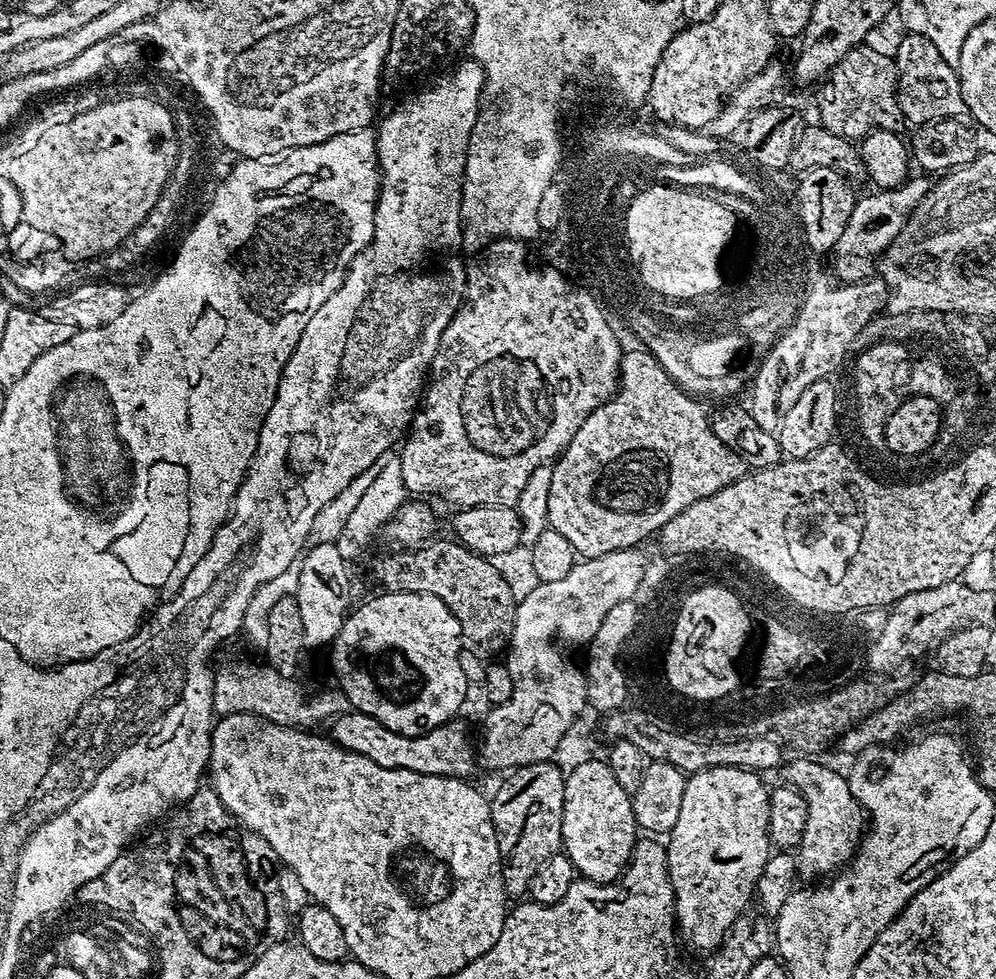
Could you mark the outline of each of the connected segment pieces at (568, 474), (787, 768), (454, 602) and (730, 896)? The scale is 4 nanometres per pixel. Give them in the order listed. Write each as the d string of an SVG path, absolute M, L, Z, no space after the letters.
M636 346L633 352L625 351L620 358L620 383L611 398L604 404L599 404L589 416L581 420L578 430L572 436L570 443L564 447L558 459L551 465L552 477L550 478L550 496L548 498L548 527L558 530L566 542L570 542L577 557L593 560L602 554L617 552L623 548L636 548L643 544L652 532L655 532L670 518L682 514L686 506L698 502L707 496L713 496L718 490L730 486L745 475L746 465L743 458L732 449L728 449L712 433L709 424L709 413L704 410L688 392L668 376L666 370L643 347Z
M796 758L783 765L784 776L789 785L797 788L806 798L808 813L806 814L806 830L802 834L798 851L795 853L796 867L799 875L816 876L812 878L824 878L829 874L835 873L841 866L847 865L851 861L865 831L866 831L866 813L864 807L856 801L854 794L850 794L847 779L840 776L832 768L827 768L824 764L812 760L816 758Z
M436 540L425 543L423 546L404 546L400 552L388 552L380 562L380 569L372 576L386 592L409 592L410 594L434 594L434 598L442 598L442 602L458 618L460 627L460 642L465 653L473 652L480 656L483 652L503 653L508 646L508 639L512 636L512 618L517 605L515 598L510 594L502 574L495 568L491 559L485 558L470 551L459 542Z
M703 768L684 781L682 810L666 836L668 881L672 883L678 932L704 954L711 953L725 930L749 907L762 866L770 855L768 793L755 771Z

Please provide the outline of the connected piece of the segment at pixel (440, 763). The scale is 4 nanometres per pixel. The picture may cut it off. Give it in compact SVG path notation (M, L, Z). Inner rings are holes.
M358 711L345 712L331 721L331 739L354 754L362 754L370 758L370 762L378 762L383 768L401 768L414 770L431 776L471 777L471 772L478 765L478 756L474 744L464 737L464 728L457 722L449 722L434 730L424 732L420 736L403 736L370 718L370 714Z

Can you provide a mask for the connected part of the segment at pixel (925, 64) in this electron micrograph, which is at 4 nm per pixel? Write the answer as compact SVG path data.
M918 33L905 34L894 59L897 66L898 106L909 125L922 124L929 118L960 118L965 115L960 73L938 54L937 47L930 39Z

